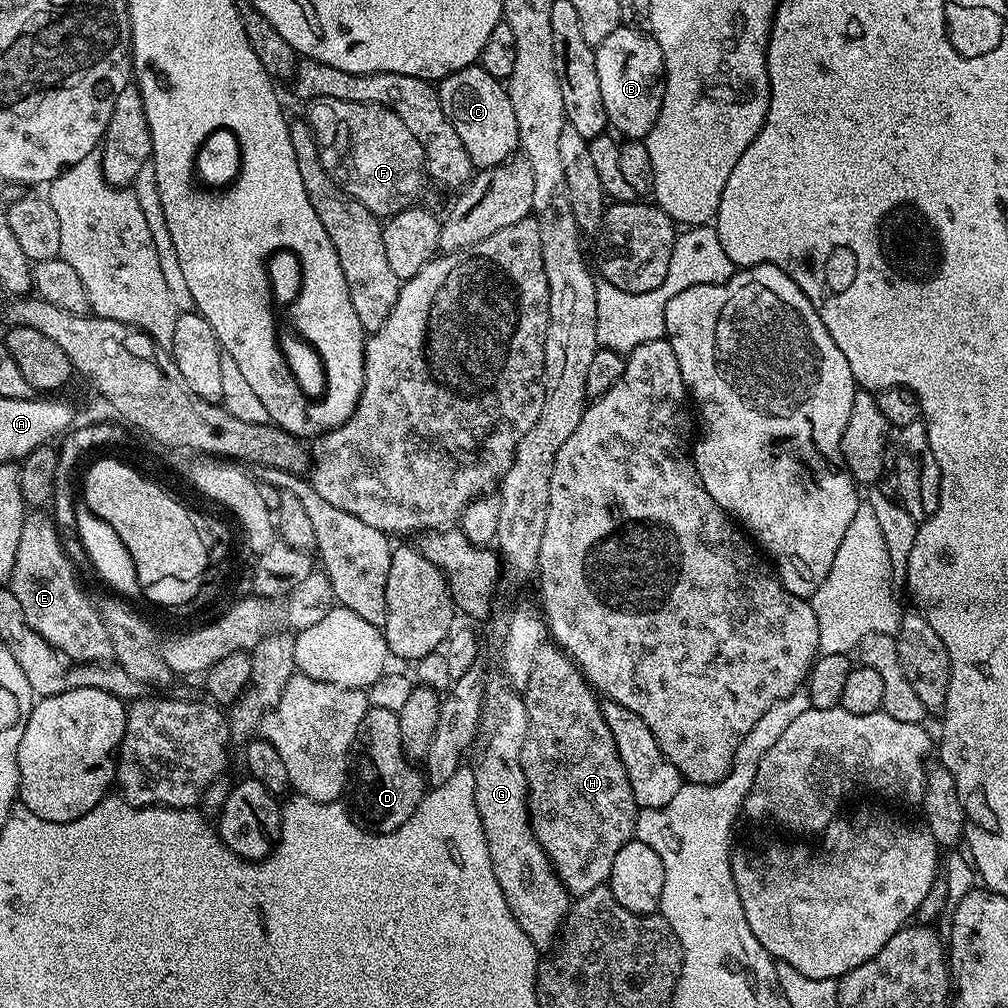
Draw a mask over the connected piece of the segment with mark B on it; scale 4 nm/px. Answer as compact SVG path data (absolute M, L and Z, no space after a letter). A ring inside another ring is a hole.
M621 26L606 38L606 42L595 45L598 82L602 86L602 102L606 106L608 123L629 140L644 140L649 130L658 122L664 97L664 59L658 42L647 31L636 26Z

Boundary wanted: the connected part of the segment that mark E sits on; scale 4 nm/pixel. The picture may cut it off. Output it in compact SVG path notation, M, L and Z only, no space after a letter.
M32 510L22 522L22 534L18 541L18 555L14 558L14 574L10 587L18 606L22 606L22 614L26 614L26 622L35 632L42 634L46 642L72 662L104 662L112 656L112 643L108 637L106 626L100 617L99 607L88 601L86 593L80 589L78 573L64 553L56 521L44 510Z

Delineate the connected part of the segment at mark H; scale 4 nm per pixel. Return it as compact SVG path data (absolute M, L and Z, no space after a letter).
M552 642L538 646L534 670L530 670L530 682L522 689L522 695L528 715L528 729L520 757L522 770L526 774L528 817L532 832L552 861L560 883L573 897L579 898L607 881L618 850L633 839L638 809L630 790L630 778L626 778L622 758L618 758L618 746L614 746L614 734L610 734L610 726L606 726L597 693L563 648Z

